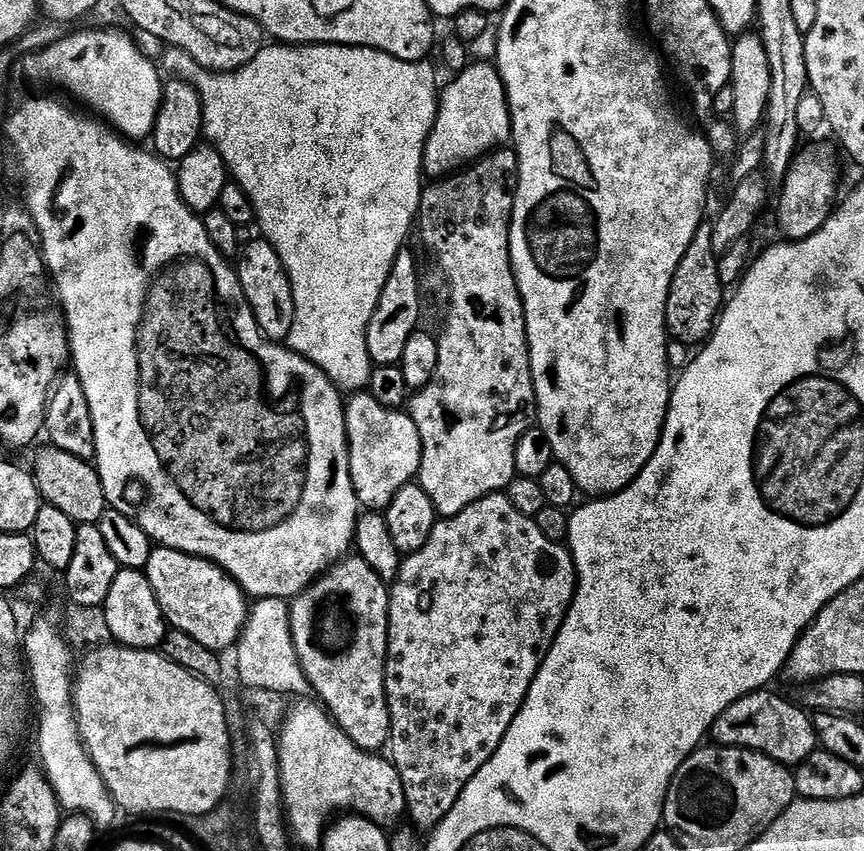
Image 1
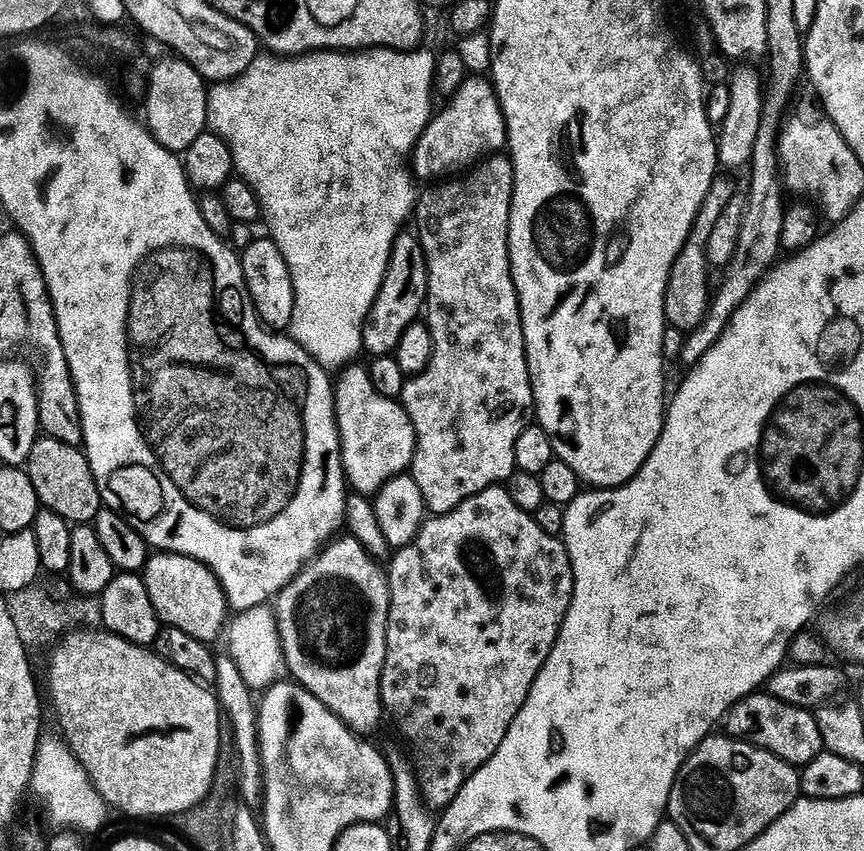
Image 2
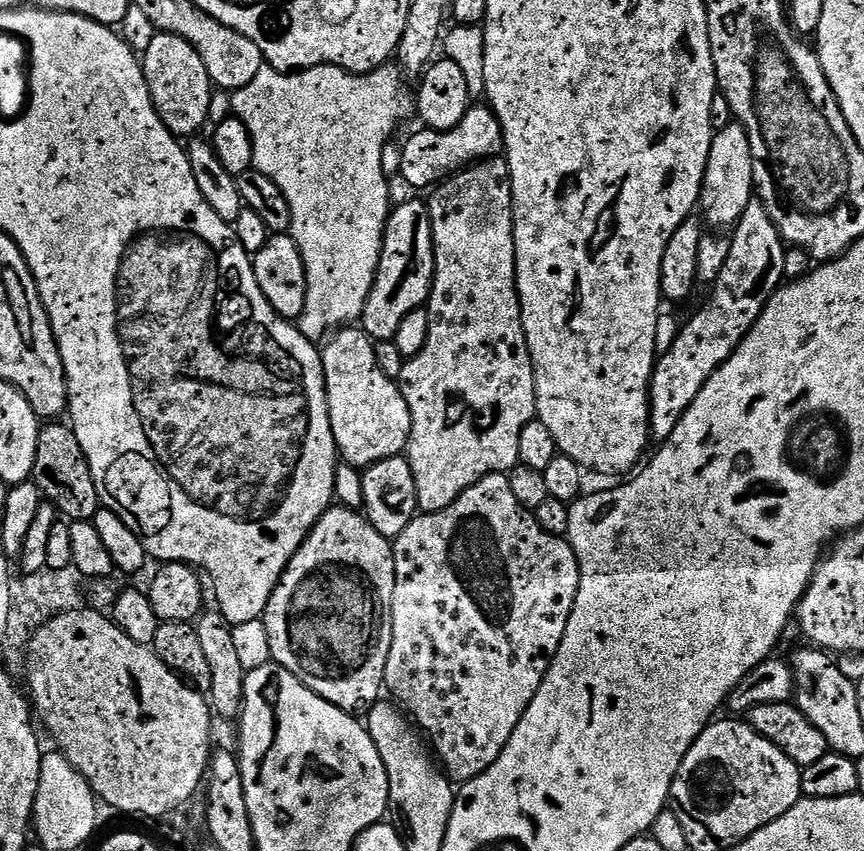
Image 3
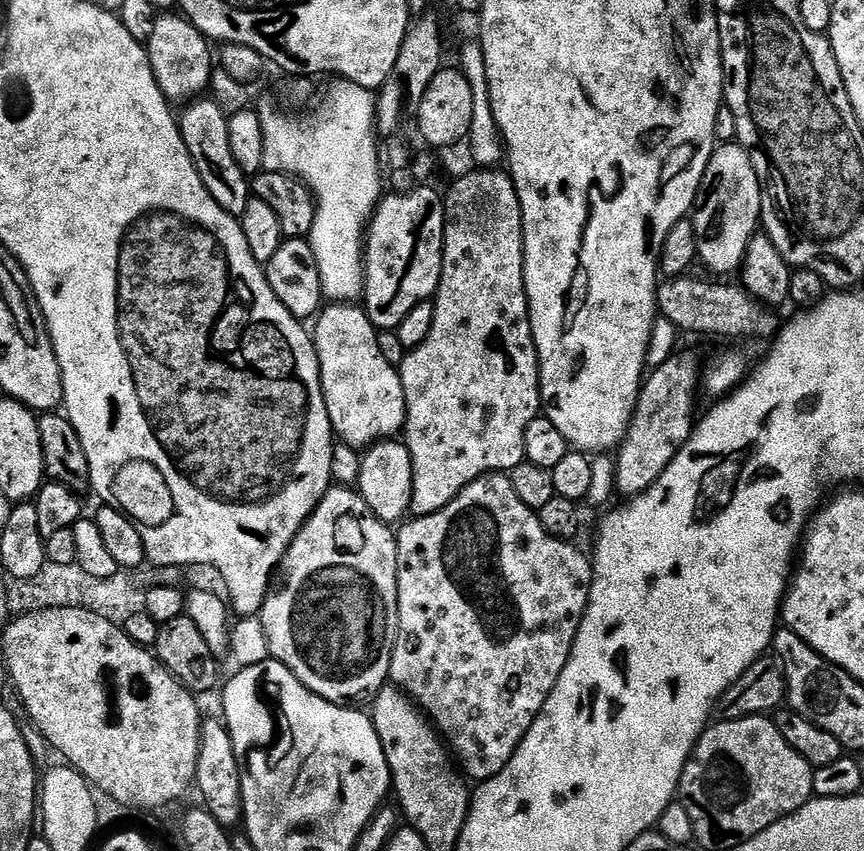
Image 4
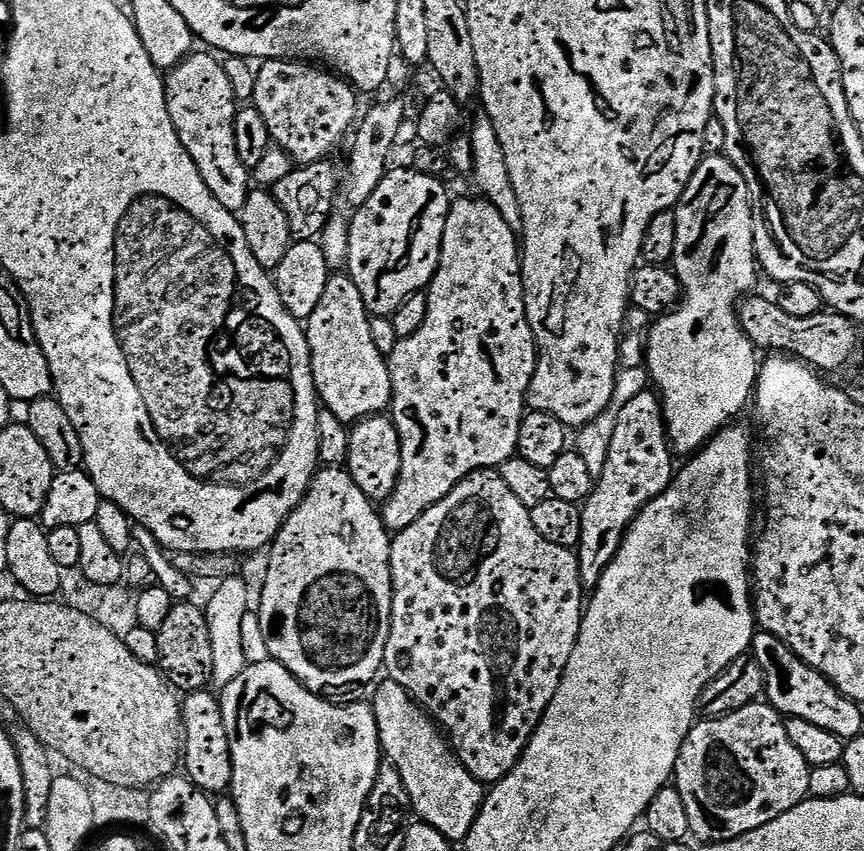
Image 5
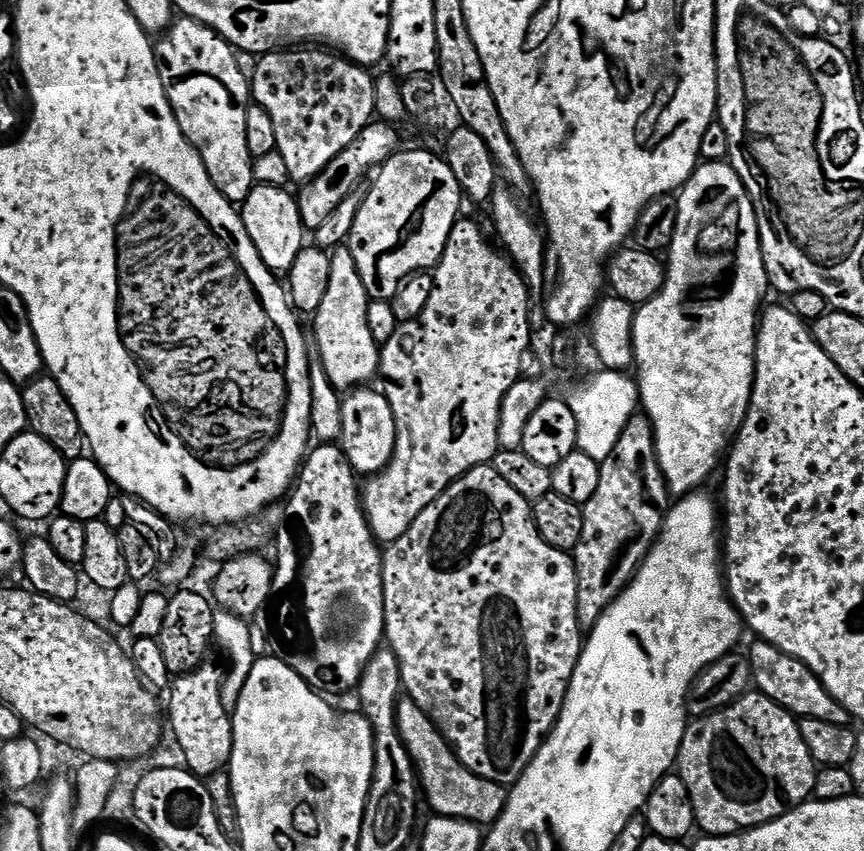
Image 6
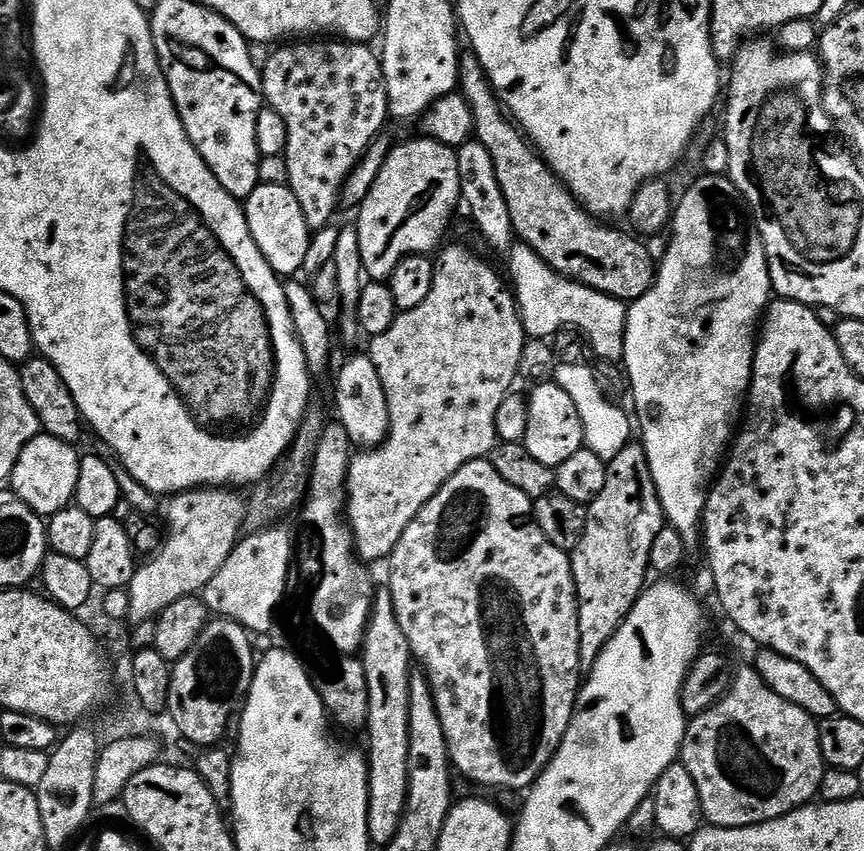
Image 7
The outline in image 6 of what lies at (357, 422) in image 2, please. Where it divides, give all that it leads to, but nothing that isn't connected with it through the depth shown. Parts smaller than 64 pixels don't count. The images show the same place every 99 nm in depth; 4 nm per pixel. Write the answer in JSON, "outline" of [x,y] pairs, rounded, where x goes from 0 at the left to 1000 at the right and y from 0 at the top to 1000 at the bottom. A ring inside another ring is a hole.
{"outline":[[[400,289],[383,297],[382,336],[377,336],[377,350],[363,369],[366,376],[366,409],[381,449],[390,458],[411,458],[436,445],[440,435],[441,405],[433,402],[428,383],[424,383],[424,364],[427,350],[424,336],[414,322],[410,298]]]}

